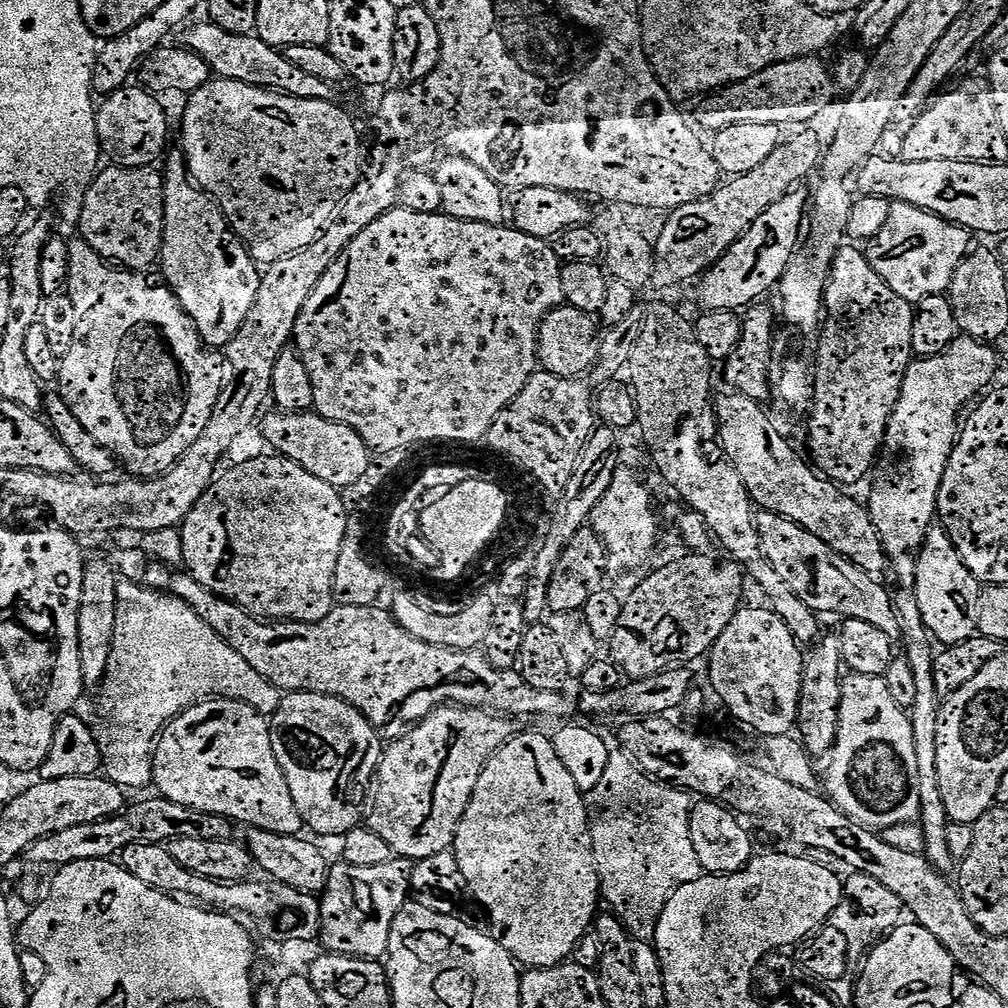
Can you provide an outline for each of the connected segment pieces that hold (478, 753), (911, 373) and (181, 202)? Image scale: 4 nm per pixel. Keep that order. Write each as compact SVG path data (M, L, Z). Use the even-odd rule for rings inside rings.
M438 705L412 726L416 728L410 729L401 740L394 741L389 747L387 745L381 753L380 767L374 777L376 801L372 804L372 817L369 820L367 817L367 827L373 828L380 838L390 842L397 857L413 862L449 851L455 840L457 843L464 813L472 803L473 792L486 762L518 732L515 719L483 708L447 705Z
M960 334L946 350L913 359L904 375L900 397L884 435L882 459L875 473L876 481L868 492L866 507L891 567L894 572L896 568L896 576L904 583L905 589L912 590L916 586L916 564L927 541L924 539L928 536L928 527L938 516L938 490L949 458L956 449L962 413L996 376L996 352L992 348L995 347L991 343Z
M191 187L167 189L164 197L164 246L160 250L159 263L164 264L163 279L175 292L182 307L188 311L188 316L195 321L205 343L220 350L236 337L246 322L258 298L262 272L261 269L256 269L257 261L244 241L236 235L219 203L203 188Z

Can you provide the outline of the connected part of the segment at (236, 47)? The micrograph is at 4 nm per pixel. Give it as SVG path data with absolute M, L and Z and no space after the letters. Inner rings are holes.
M203 22L193 23L187 29L183 43L194 54L198 54L208 64L209 69L219 79L246 82L255 88L267 88L273 92L282 92L286 96L301 96L304 100L325 99L326 84L318 77L308 76L294 63L288 62L283 51L270 47L262 42L259 36L239 36L222 30L216 24Z

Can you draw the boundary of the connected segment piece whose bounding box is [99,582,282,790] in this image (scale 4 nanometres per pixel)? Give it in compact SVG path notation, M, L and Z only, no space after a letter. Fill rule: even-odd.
M125 584L114 604L112 653L99 688L100 716L108 735L102 764L107 779L131 790L152 784L156 741L180 713L201 700L219 698L241 700L262 714L275 714L280 711L282 693L233 650L191 604L168 592Z

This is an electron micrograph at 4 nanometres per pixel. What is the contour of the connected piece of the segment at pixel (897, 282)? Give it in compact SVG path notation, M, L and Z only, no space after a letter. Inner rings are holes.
M893 203L886 226L882 226L880 233L867 241L866 255L882 282L886 282L886 286L890 286L898 298L915 306L922 298L947 293L956 267L970 251L968 239L968 229L950 224L941 216L909 204Z

